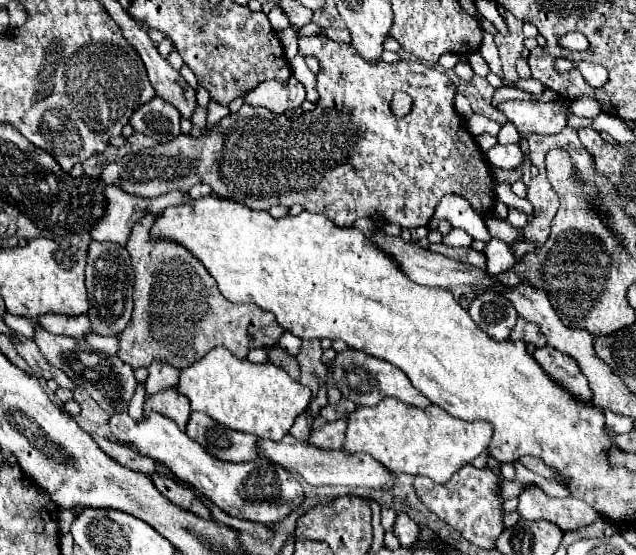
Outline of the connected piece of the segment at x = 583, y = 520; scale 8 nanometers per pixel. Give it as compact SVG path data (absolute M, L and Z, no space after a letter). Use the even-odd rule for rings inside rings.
M528 485L520 493L518 499L520 499L518 513L524 519L530 519L530 521L546 519L546 521L558 525L564 533L592 525L594 521L598 521L598 513L590 505L582 503L580 499L574 499L574 497L550 499L536 485Z

